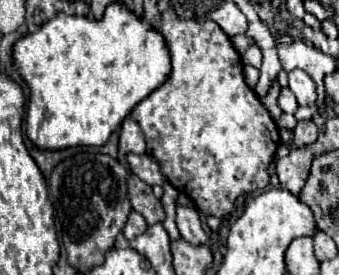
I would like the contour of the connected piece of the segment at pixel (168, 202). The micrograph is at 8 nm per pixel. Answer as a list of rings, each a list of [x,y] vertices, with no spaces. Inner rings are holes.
[[[168,182],[163,185],[163,190],[164,192],[160,199],[166,213],[166,220],[163,221],[163,226],[166,226],[166,230],[170,234],[170,240],[180,240],[180,232],[178,232],[175,222],[176,200],[179,192]]]

